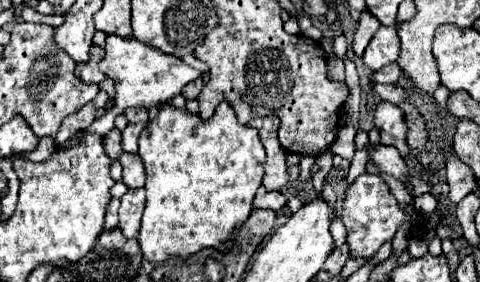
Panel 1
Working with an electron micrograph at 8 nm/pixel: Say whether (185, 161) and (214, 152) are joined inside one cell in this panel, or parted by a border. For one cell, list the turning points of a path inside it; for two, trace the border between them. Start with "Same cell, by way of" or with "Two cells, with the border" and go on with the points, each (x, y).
Same cell, by way of (186, 147)

